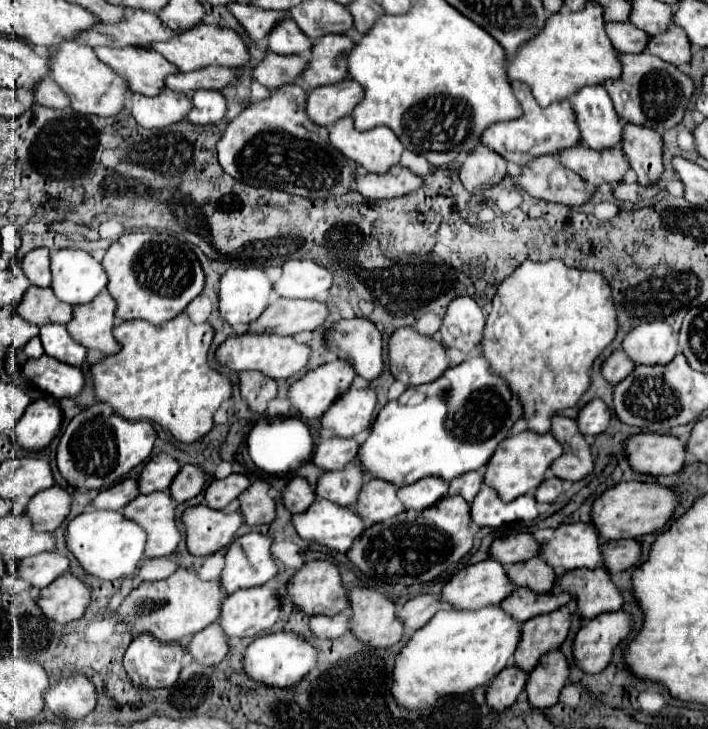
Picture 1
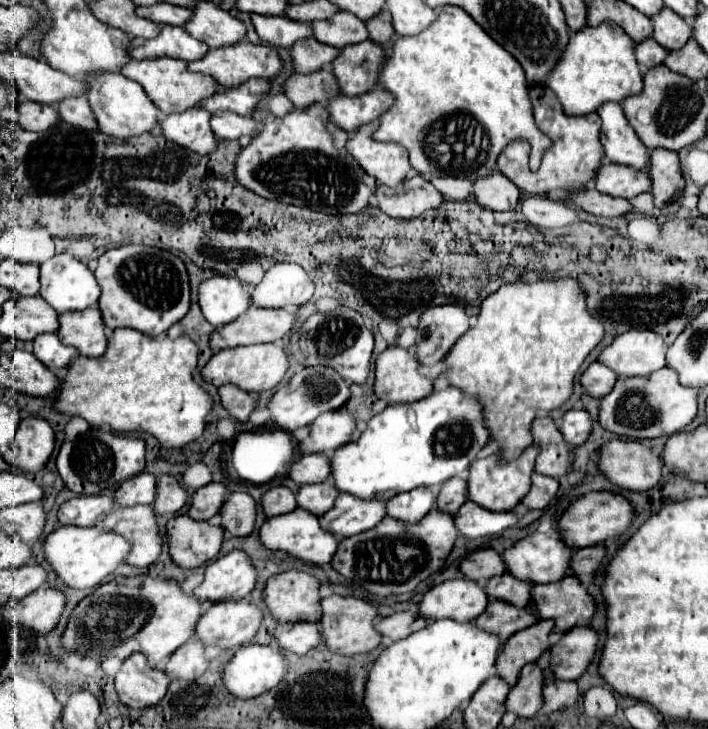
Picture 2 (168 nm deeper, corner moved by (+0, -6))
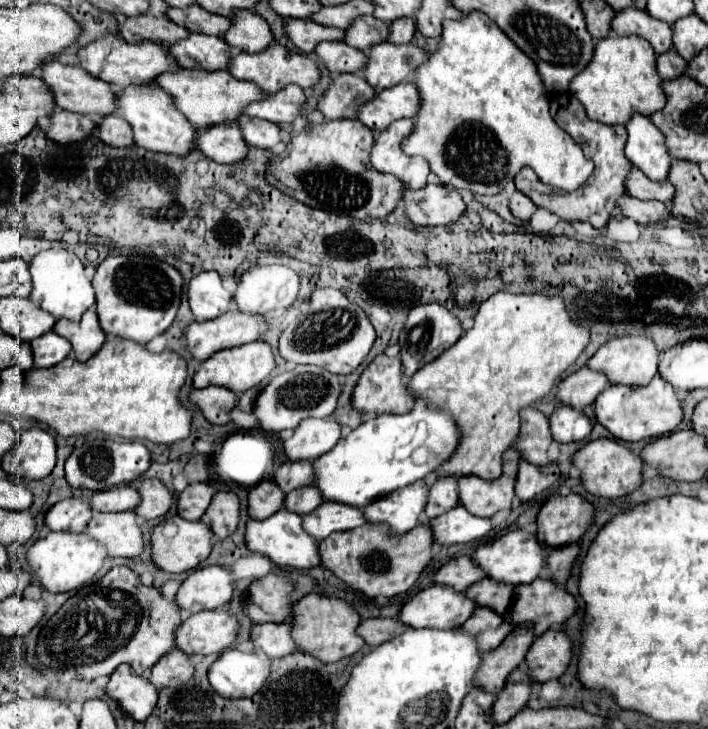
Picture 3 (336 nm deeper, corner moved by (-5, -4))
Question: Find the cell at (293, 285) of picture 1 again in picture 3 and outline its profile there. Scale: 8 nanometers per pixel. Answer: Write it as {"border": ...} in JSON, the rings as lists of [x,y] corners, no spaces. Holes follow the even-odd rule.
{"border":[[[276,264],[254,266],[242,274],[238,290],[234,294],[234,302],[238,310],[246,314],[268,314],[270,310],[292,306],[298,298],[298,292],[300,292],[300,276],[292,268],[276,266]]]}

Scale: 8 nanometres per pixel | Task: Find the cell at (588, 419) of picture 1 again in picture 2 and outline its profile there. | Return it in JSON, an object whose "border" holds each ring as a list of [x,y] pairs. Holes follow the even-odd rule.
{"border":[[[567,410],[559,426],[569,446],[581,446],[591,434],[591,416],[587,410]]]}

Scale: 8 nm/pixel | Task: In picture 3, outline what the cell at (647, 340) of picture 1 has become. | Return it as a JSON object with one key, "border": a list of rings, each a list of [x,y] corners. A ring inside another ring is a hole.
{"border":[[[620,336],[610,340],[606,346],[598,348],[598,352],[588,360],[592,370],[600,370],[608,376],[612,384],[648,384],[658,374],[660,350],[656,348],[652,338],[646,336]]]}

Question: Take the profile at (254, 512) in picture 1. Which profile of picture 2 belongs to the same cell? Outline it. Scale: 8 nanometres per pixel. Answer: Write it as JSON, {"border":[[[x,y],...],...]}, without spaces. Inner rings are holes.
{"border":[[[233,492],[221,506],[221,526],[231,536],[249,536],[255,524],[255,502],[245,492]]]}

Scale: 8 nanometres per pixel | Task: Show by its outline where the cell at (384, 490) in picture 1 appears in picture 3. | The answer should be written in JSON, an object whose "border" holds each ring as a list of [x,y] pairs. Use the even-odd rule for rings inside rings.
{"border":[[[324,502],[316,512],[304,516],[304,530],[318,540],[324,540],[332,532],[354,530],[362,524],[366,524],[364,510],[342,502]]]}

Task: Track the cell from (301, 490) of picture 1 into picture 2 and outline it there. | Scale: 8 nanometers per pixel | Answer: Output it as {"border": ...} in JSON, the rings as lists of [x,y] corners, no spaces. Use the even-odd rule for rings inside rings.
{"border":[[[273,486],[263,494],[261,506],[263,506],[265,516],[279,516],[279,514],[295,510],[297,502],[295,502],[295,494],[289,488]]]}

